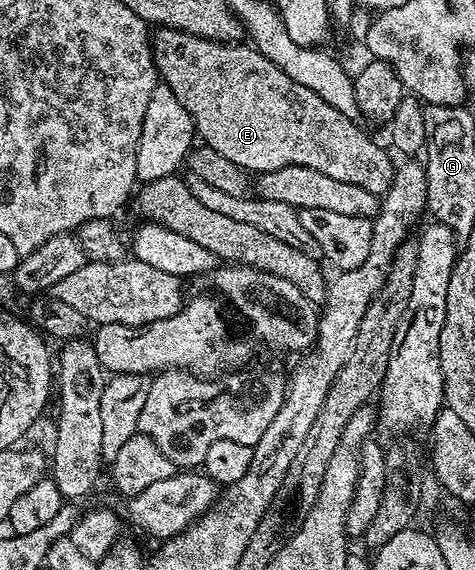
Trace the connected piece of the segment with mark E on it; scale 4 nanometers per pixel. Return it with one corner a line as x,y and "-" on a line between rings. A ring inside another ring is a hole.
158,27
152,33
151,47
153,49
153,67
157,71
160,83
168,88
170,94
181,103
181,109
189,115
193,123
193,131
199,137
200,143
204,147
215,150
223,158
230,160
236,168
242,169
249,174
251,172
253,172
252,174
260,174
262,172
270,172
271,170
279,170
283,166
309,166
311,170
317,170
319,174
327,174
327,178
336,178
339,182
363,184
366,188
376,190
381,194
388,190
389,181
393,179
395,164
394,161
391,162
385,157
384,150
371,137
367,136
359,125
353,124
357,122
354,122
339,110
327,106
327,102
323,102
323,98
319,98
319,94
307,90
307,86
299,86
299,82
287,78
287,74
283,74
283,70
279,70
279,66
275,66
275,62
263,58
263,54
259,54
256,48
246,46
241,42
204,40
198,36
189,36
186,32
180,32
174,28
162,27

